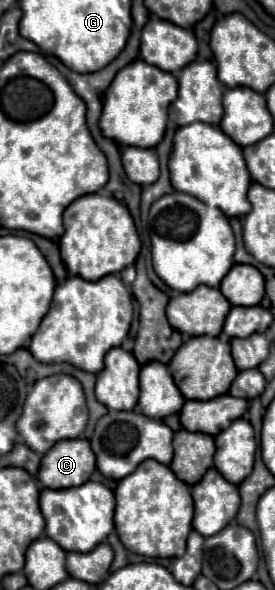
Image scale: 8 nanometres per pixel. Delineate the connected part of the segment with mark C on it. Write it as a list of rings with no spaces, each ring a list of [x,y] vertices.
[[[63,440],[57,442],[41,460],[39,482],[45,488],[61,490],[81,486],[95,470],[95,454],[87,440]]]

